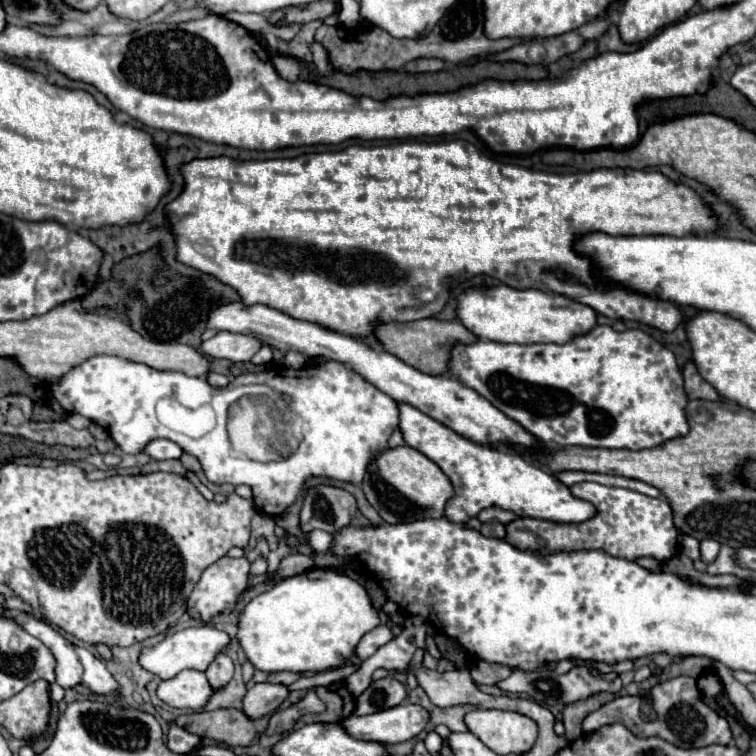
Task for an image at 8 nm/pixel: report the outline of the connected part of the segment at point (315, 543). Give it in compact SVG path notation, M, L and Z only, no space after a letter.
M312 530L310 532L310 544L316 552L326 552L330 548L330 534L324 530Z

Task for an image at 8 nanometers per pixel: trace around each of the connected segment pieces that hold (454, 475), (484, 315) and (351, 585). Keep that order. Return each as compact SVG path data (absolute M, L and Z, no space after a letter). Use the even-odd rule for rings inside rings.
M400 404L400 428L406 444L440 464L442 472L452 480L454 498L448 500L444 512L452 522L468 522L480 510L490 506L510 510L520 518L548 520L556 524L580 524L596 516L594 504L572 496L566 484L562 484L554 474L536 466L532 460L516 456L514 452L480 446L408 404Z
M506 284L468 288L458 296L456 320L474 336L506 344L564 344L576 334L584 334L596 326L596 312L566 296L552 296L542 290L516 290Z
M312 568L252 598L238 612L236 640L248 662L262 672L322 672L342 666L358 640L380 624L368 592L352 578Z

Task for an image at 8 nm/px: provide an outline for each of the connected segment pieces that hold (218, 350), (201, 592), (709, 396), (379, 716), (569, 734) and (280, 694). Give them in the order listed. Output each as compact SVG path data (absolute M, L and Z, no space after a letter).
M218 332L214 338L202 342L202 350L208 356L224 358L230 362L248 362L260 348L262 342L254 336L234 332Z
M228 556L220 558L216 564L212 564L202 574L196 588L192 590L192 594L188 598L188 614L196 620L208 622L218 612L232 612L238 598L244 594L244 590L248 586L248 582L246 582L248 572L250 572L250 562L246 558L228 558Z
M688 362L682 370L684 374L684 390L688 398L700 398L700 400L718 400L718 392L698 374L696 366Z
M398 704L388 710L380 710L368 716L348 716L340 724L342 728L358 740L398 744L418 736L428 722L428 712L416 704Z
M602 692L598 696L592 696L588 700L582 700L582 702L576 702L576 704L570 704L564 708L564 726L566 726L566 738L568 740L576 740L582 732L582 720L584 716L588 716L588 712L594 712L596 708L602 708L604 704L608 704L608 700L612 700L614 694L608 694L608 692Z
M260 682L254 684L246 696L244 696L244 712L250 718L262 718L270 712L274 712L286 698L288 698L288 686L286 684L272 684L272 682Z

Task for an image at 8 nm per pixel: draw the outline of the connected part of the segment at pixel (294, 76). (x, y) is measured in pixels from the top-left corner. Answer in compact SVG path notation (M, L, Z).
M274 56L274 58L272 58L272 64L274 64L276 72L278 72L284 80L290 80L290 82L296 82L296 80L298 80L300 62L298 62L296 58L290 58L290 56Z

